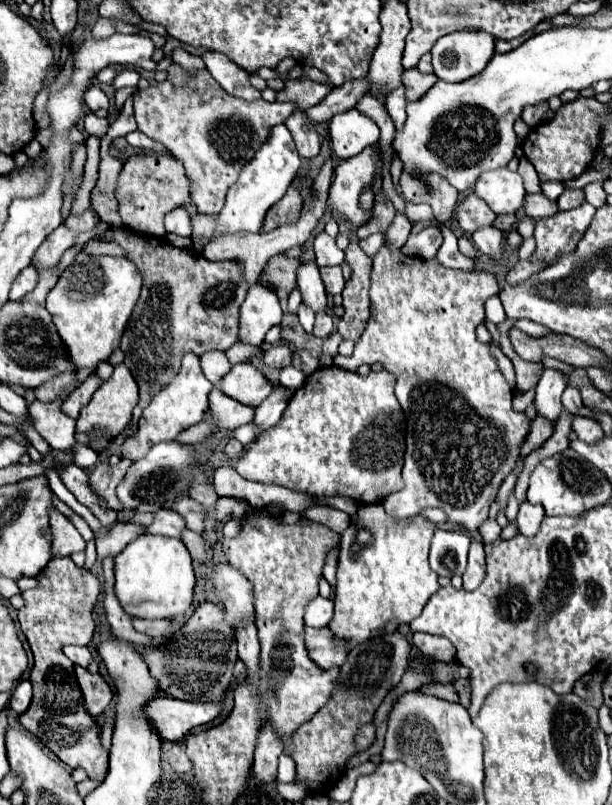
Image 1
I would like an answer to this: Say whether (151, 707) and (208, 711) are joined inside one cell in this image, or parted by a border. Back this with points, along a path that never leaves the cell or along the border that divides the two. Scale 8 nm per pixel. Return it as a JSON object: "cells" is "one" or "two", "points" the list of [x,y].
{"cells":"one","points":[[180,710]]}

